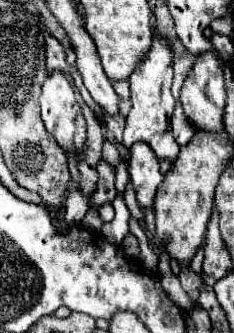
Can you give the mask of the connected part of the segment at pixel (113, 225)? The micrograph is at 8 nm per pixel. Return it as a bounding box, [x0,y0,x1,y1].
[101,194,131,244]

